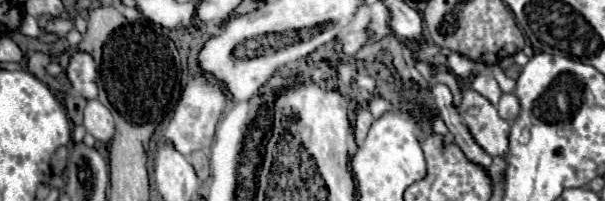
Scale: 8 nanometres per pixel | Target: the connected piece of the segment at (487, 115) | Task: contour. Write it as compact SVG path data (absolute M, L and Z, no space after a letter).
M472 88L466 89L458 114L470 128L476 142L490 156L504 156L508 152L510 122L500 118L496 106L492 106L482 94Z

